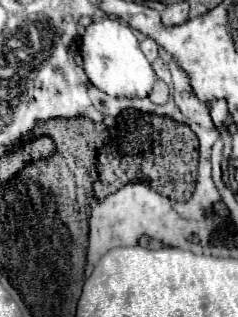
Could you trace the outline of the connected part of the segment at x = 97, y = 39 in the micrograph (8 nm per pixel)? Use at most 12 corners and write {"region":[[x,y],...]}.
{"region":[[92,21],[82,35],[90,83],[146,97],[156,73],[132,27]]}

